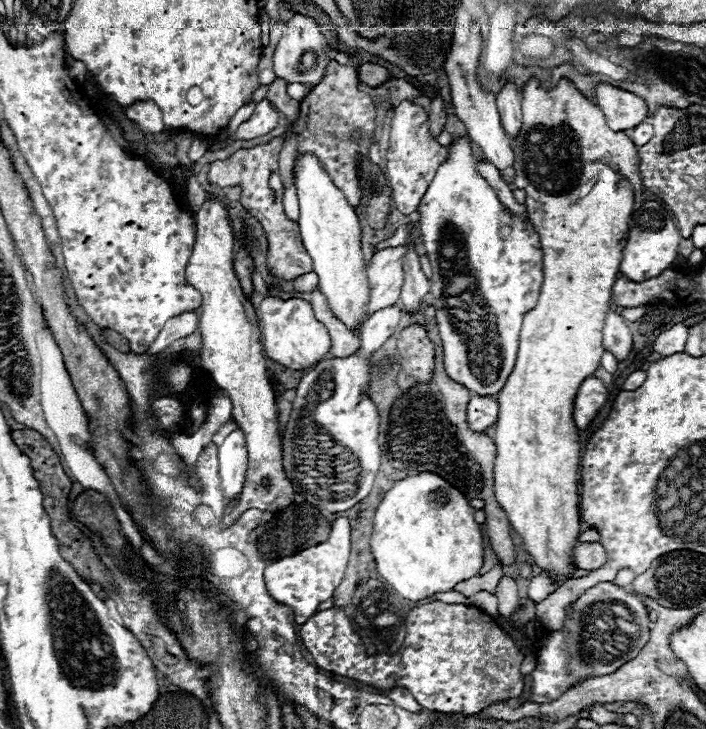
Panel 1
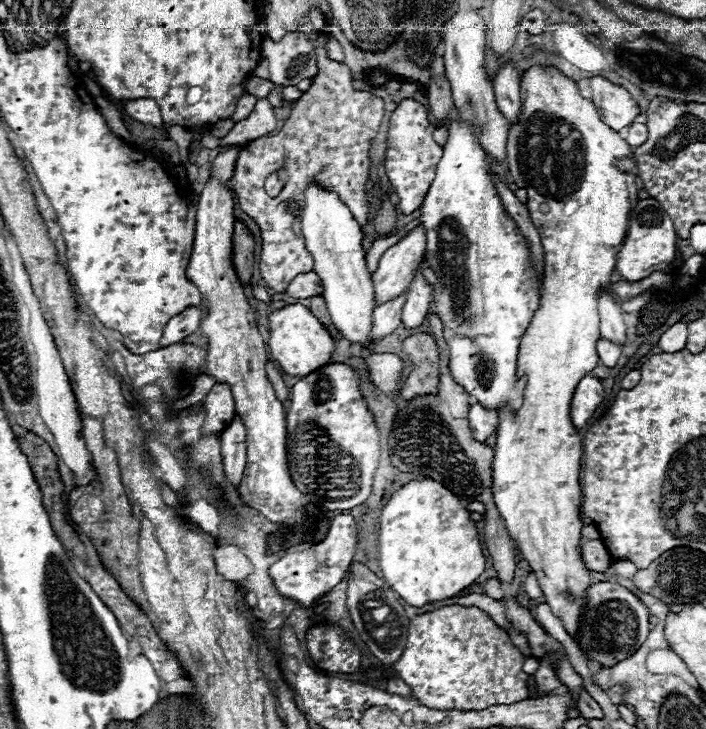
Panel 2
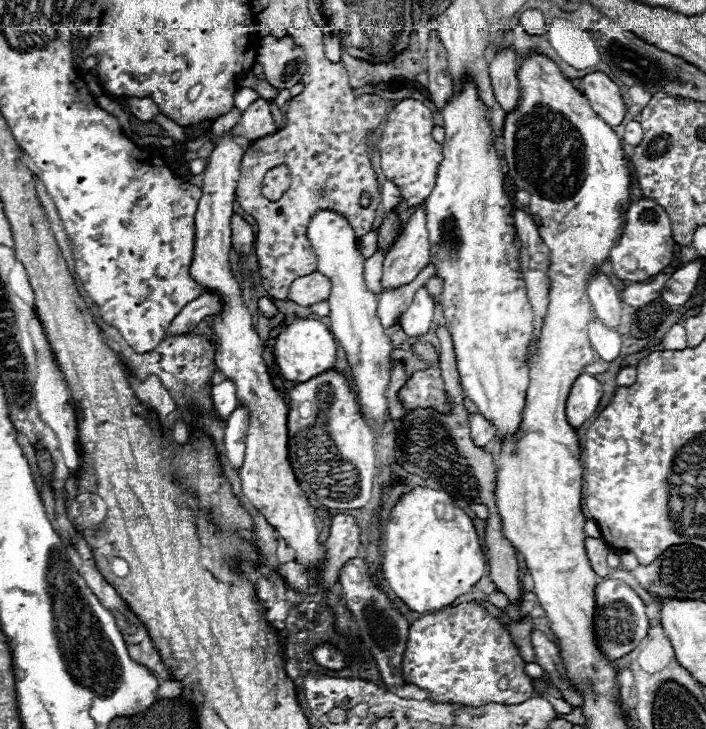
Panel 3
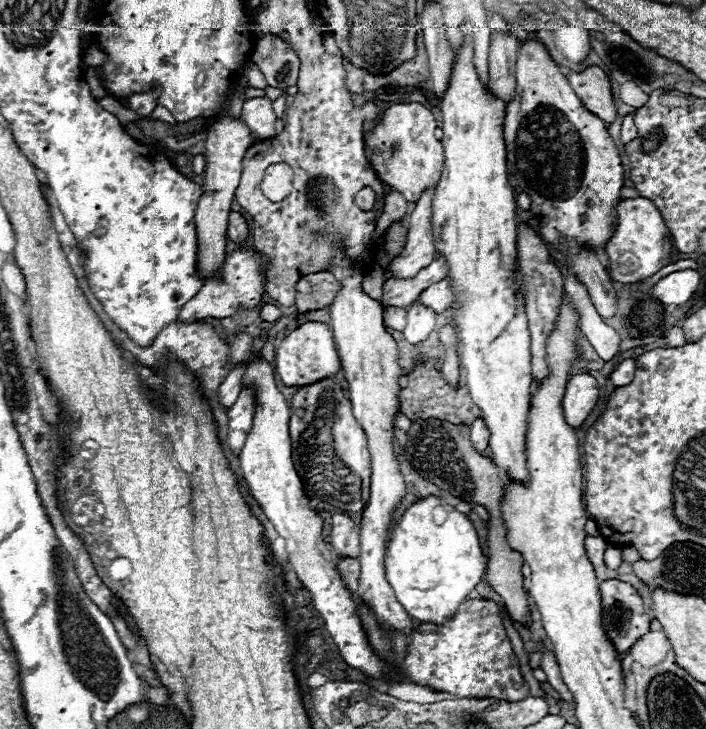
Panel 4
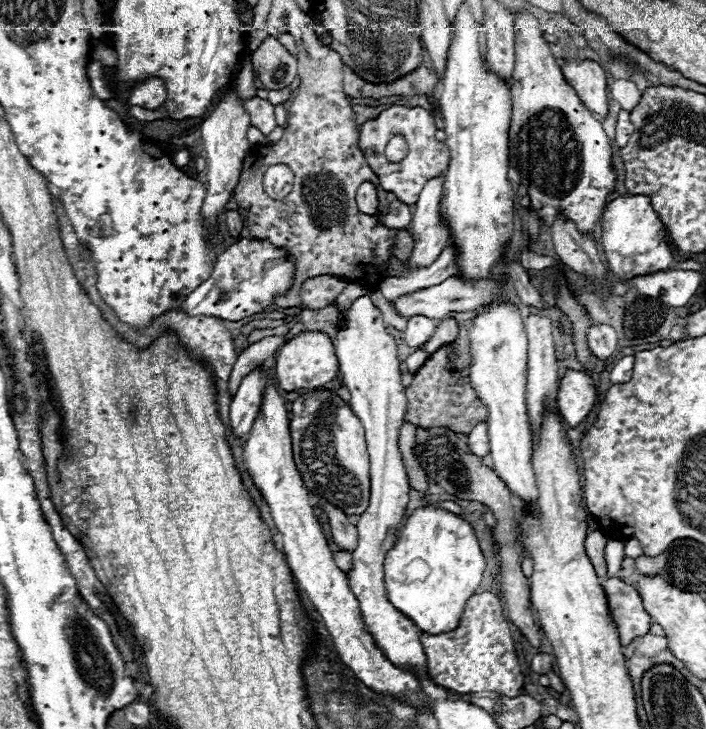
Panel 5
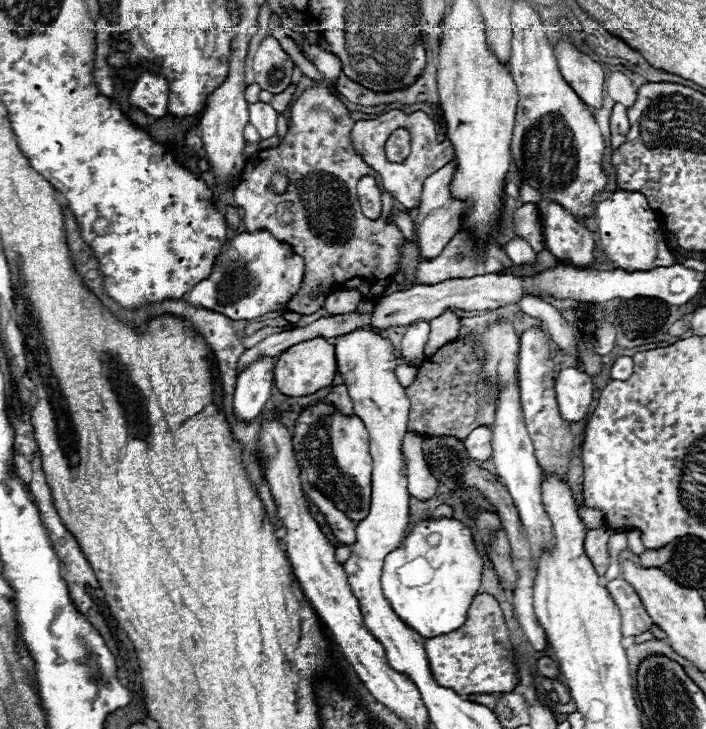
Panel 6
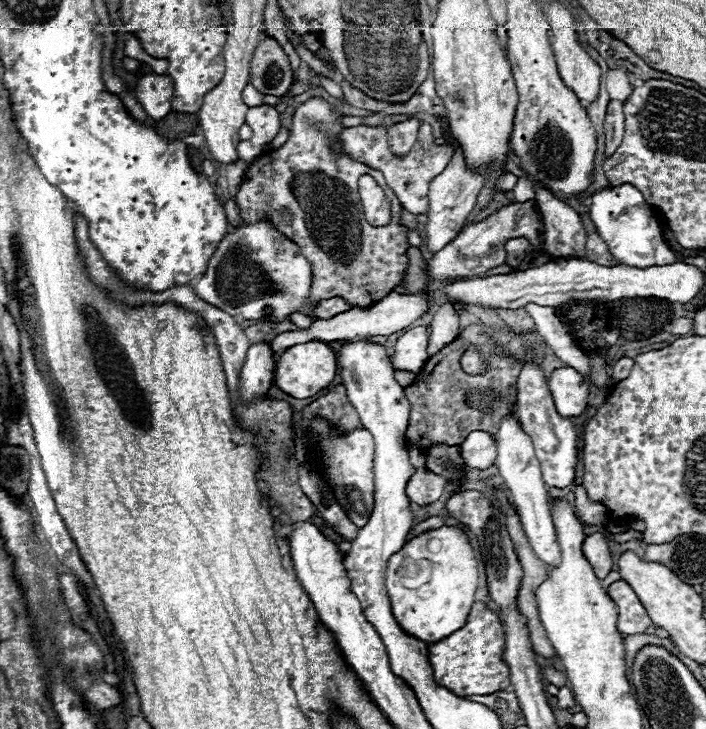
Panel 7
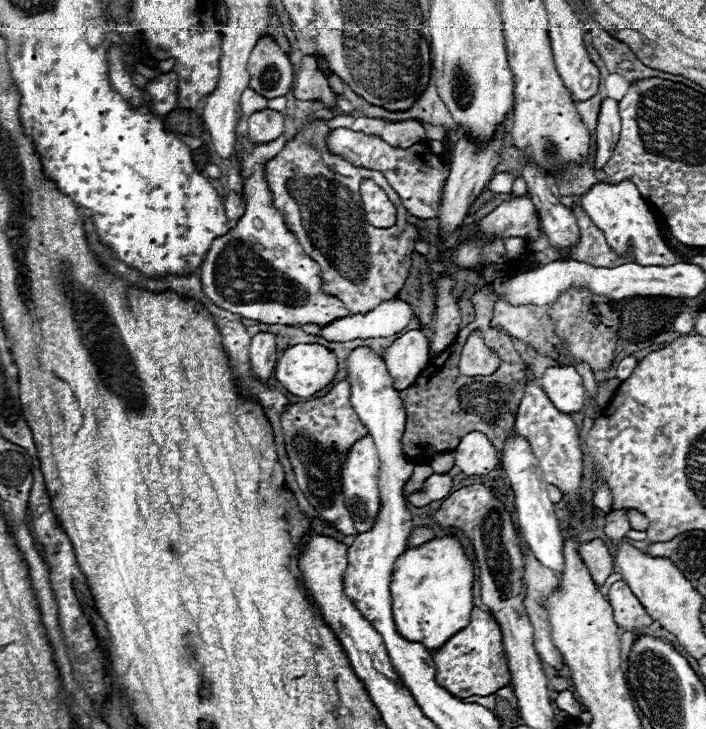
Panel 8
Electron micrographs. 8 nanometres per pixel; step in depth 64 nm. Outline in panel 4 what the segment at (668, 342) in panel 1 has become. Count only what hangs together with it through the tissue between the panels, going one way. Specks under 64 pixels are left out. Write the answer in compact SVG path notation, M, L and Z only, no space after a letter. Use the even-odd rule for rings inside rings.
M680 326L670 328L670 332L668 332L668 336L666 336L666 342L668 342L668 346L682 346L682 344L686 344L682 328L680 328Z

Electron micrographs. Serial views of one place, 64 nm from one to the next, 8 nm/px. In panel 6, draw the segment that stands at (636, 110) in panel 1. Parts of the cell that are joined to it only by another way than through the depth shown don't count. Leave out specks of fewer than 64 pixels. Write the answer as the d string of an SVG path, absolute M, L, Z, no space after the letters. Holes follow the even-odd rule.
M568 34L560 38L554 48L554 56L566 84L580 96L580 100L590 108L602 106L604 92L604 72L598 62L594 62L588 54L582 54Z

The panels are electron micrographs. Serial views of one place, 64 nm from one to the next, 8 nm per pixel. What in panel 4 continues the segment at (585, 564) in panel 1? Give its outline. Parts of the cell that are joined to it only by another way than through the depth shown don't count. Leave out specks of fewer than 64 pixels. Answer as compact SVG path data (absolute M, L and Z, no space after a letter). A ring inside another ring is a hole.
M586 536L584 546L586 546L586 554L588 554L588 558L590 558L590 562L596 570L596 576L600 580L606 580L608 578L608 568L604 564L604 550L606 550L608 544L606 544L604 536Z

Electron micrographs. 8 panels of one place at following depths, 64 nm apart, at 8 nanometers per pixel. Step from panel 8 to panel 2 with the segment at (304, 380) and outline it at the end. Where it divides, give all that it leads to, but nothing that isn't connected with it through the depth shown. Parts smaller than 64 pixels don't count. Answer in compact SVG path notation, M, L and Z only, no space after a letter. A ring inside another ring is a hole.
M290 304L280 310L272 310L268 314L268 320L270 320L270 340L268 340L270 350L268 350L268 354L272 356L272 360L278 362L278 366L288 376L308 376L332 362L334 340L332 340L330 332L302 304Z

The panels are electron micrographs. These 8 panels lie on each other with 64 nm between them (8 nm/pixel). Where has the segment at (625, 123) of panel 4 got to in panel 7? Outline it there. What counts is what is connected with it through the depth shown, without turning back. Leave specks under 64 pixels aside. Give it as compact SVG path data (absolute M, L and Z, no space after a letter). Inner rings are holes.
M610 100L606 118L604 118L604 154L612 156L614 150L620 146L624 136L624 114L622 114L622 102Z

